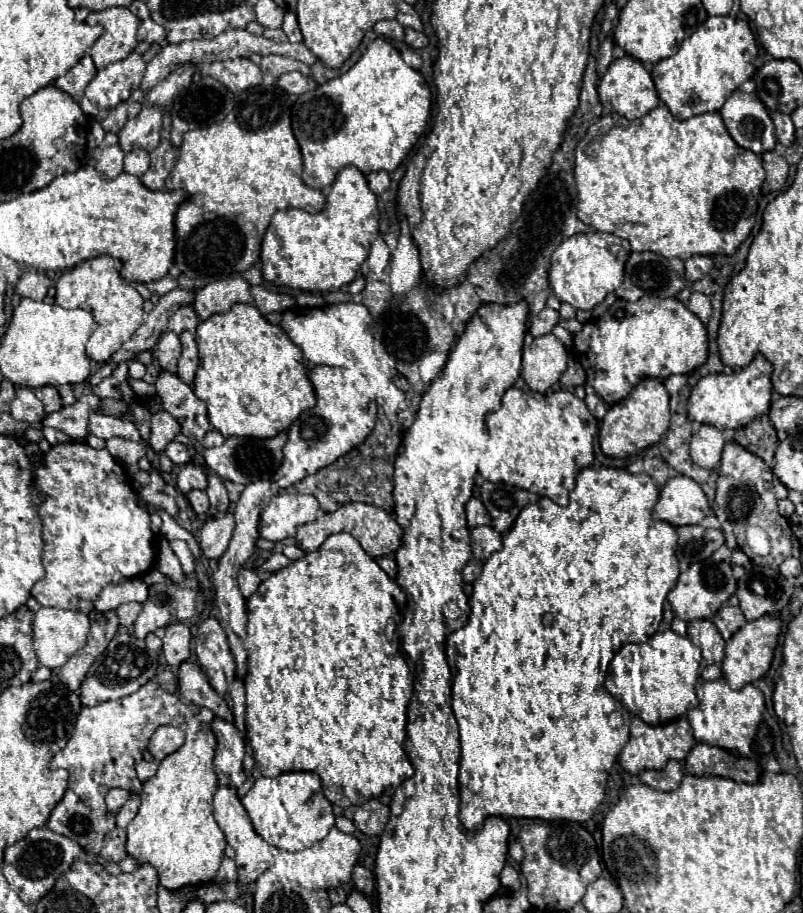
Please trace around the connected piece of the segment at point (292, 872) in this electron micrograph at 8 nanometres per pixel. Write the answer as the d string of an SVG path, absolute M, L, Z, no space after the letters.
M332 827L322 841L318 841L316 845L304 851L288 853L280 849L272 849L274 865L270 867L270 871L276 873L278 877L300 883L304 889L330 889L348 883L352 879L352 869L358 861L358 853L360 853L360 841L354 835L346 835L336 827Z

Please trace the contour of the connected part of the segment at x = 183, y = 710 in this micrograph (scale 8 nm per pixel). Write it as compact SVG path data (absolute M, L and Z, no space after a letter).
M148 681L136 693L116 699L104 701L94 707L82 707L74 733L68 739L66 747L52 757L52 769L68 769L70 779L68 787L88 805L98 817L106 817L108 809L104 797L110 789L122 787L132 793L140 793L142 783L136 777L134 765L142 761L142 751L148 747L150 735L160 725L180 727L186 721L188 705L182 703L178 695L166 693L156 681Z

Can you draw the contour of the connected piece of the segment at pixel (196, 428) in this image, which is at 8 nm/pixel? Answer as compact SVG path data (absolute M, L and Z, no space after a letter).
M162 371L154 383L156 393L168 411L182 427L182 433L192 441L202 441L206 431L210 431L206 403L200 401L192 387L186 385L178 375Z

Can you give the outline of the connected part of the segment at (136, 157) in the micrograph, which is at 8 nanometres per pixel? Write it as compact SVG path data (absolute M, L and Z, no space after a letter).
M132 149L130 153L126 153L126 159L124 159L126 173L142 177L148 171L148 165L150 165L150 159L148 159L148 153L144 149Z

